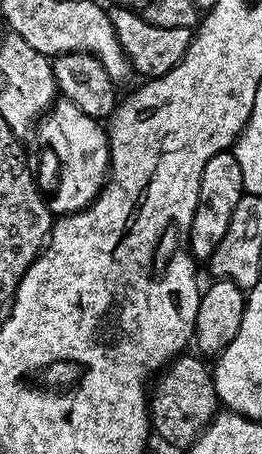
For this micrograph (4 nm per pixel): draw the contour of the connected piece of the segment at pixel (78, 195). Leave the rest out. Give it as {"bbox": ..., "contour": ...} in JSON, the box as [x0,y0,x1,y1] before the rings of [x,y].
{"bbox":[36,99,110,214],"contour":[[[65,99],[55,100],[49,110],[38,118],[36,134],[54,152],[58,160],[58,182],[54,194],[49,194],[51,214],[79,213],[88,208],[102,192],[110,172],[110,139],[99,118],[84,115],[76,103]]]}

